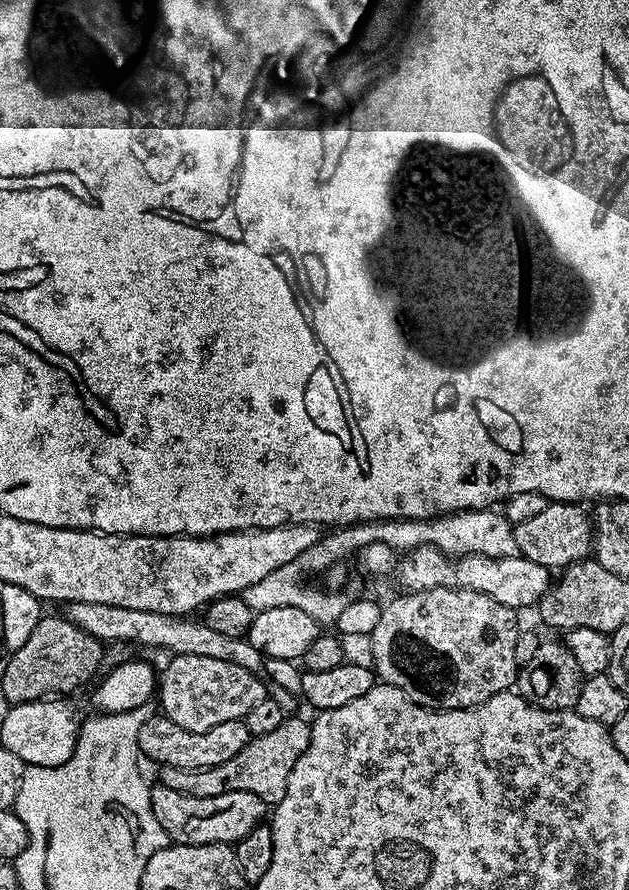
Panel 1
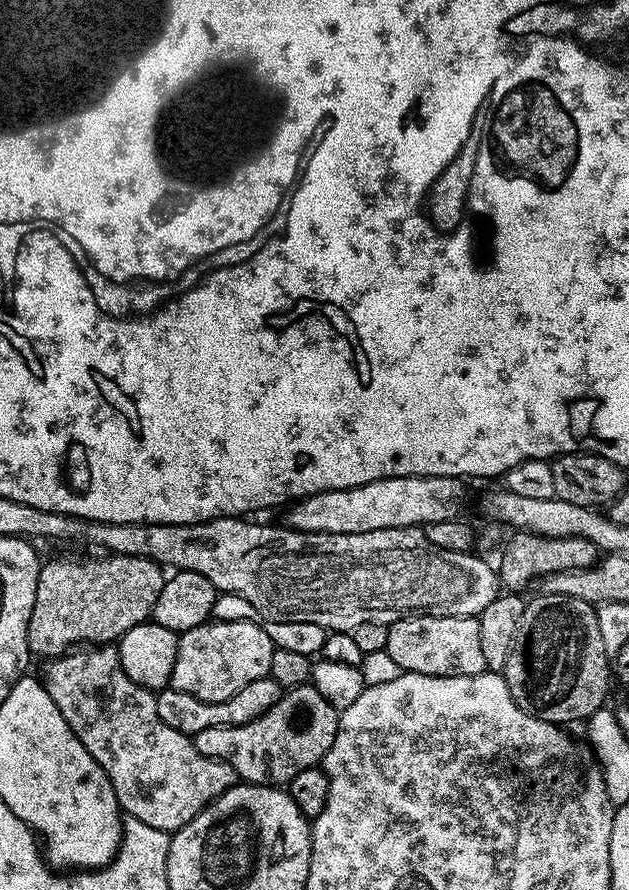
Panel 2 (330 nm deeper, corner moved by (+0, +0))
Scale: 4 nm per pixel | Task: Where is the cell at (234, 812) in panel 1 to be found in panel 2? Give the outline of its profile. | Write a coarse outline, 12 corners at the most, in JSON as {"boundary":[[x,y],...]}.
{"boundary":[[115,647],[45,690],[128,816],[171,834],[238,782],[158,718]]}

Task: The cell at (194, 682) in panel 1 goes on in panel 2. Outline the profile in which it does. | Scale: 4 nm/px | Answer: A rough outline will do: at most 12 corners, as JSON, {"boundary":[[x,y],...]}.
{"boundary":[[251,618],[179,633],[170,686],[226,702],[268,675]]}

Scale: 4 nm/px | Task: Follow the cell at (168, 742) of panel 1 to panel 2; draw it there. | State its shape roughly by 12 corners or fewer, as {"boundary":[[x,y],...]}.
{"boundary":[[272,676],[226,702],[202,702],[165,686],[158,718],[195,738],[211,728],[241,728],[284,697]]}

